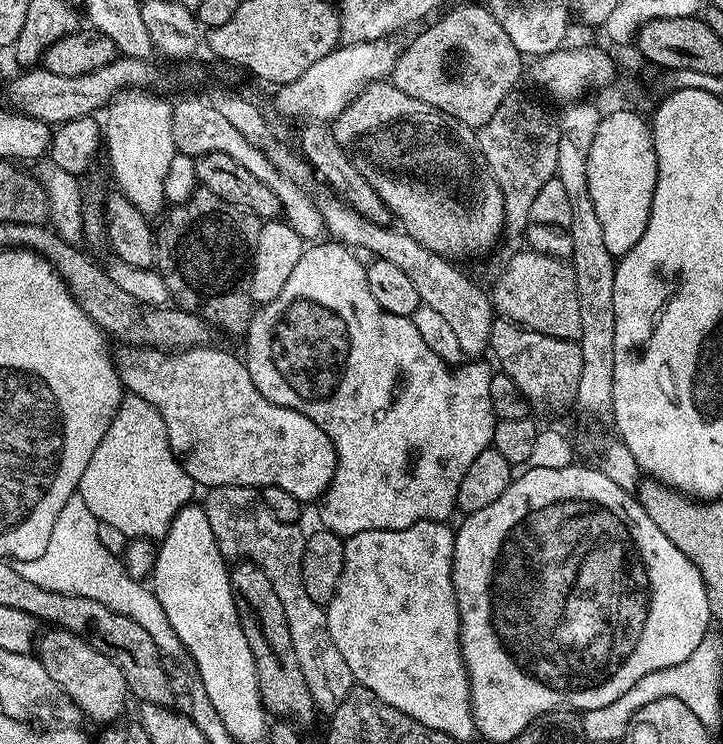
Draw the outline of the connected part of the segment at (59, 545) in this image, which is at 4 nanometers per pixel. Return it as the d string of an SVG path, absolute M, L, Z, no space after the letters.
M79 494L72 496L66 502L62 514L58 514L54 530L50 530L50 542L46 542L45 552L33 560L15 561L18 574L22 574L22 578L27 581L34 582L34 586L42 586L42 590L74 594L78 598L94 598L94 602L102 602L102 606L118 614L128 615L150 634L161 657L183 661L186 653L166 618L166 610L162 610L158 598L147 583L129 576L121 557L117 553L115 556L104 545L100 531L102 525L94 518L94 514L90 514L86 502L82 502Z

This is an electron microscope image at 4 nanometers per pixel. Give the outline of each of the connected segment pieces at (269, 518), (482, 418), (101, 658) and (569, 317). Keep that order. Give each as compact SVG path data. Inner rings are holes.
M222 486L207 489L208 497L202 500L202 507L206 518L210 520L210 530L214 530L214 538L218 542L220 552L232 562L248 561L264 571L266 578L278 593L282 601L282 610L286 610L286 618L290 626L290 642L294 642L294 654L298 654L298 666L302 666L302 678L306 678L306 686L310 690L310 698L314 698L316 711L320 714L330 714L346 702L346 694L354 686L350 666L346 666L346 658L338 654L338 646L334 646L334 638L330 638L328 629L328 613L321 605L316 604L306 594L306 586L302 586L302 554L304 553L305 533L299 532L296 524L278 522L270 510L266 510L263 495L255 488L242 486Z
M318 242L305 247L302 258L298 258L298 266L294 266L294 271L286 281L286 286L282 286L278 298L255 309L246 329L246 363L250 378L267 400L290 410L298 410L298 414L306 414L306 418L310 418L310 422L314 422L314 426L318 426L330 438L336 451L336 469L330 486L318 504L320 520L324 523L321 525L327 531L347 538L366 530L402 530L423 520L447 521L447 516L457 511L458 488L466 470L470 469L470 464L478 454L492 447L492 435L497 422L494 406L490 406L492 372L486 365L480 364L484 362L468 362L463 366L452 367L442 358L438 358L438 354L434 354L434 350L430 350L430 346L422 342L422 334L418 334L418 326L414 326L411 318L390 314L382 310L378 302L374 302L374 294L370 294L368 285L368 269L358 262L355 251L339 242L324 243Z
M55 626L44 631L39 633L34 655L42 662L42 666L46 666L46 674L54 678L56 685L76 703L81 713L87 719L89 716L97 726L119 721L124 716L124 707L130 701L128 683L126 678L122 678L122 670L114 666L106 654L98 654L98 650L94 650L94 646L87 644L82 637Z
M523 250L508 260L496 285L490 288L492 307L505 320L512 320L538 334L579 341L582 318L578 314L578 286L571 263L559 256Z

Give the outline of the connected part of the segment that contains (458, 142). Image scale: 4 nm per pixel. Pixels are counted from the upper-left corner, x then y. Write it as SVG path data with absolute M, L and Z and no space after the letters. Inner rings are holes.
M387 79L367 84L348 103L330 124L334 138L358 166L358 174L374 186L374 190L391 209L393 217L426 250L461 262L467 256L484 256L496 243L504 230L504 195L495 176L482 163L477 133L470 126L458 122L450 114L402 94Z

